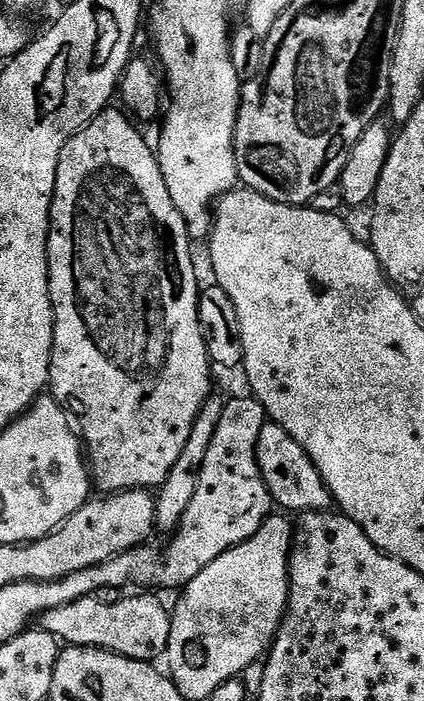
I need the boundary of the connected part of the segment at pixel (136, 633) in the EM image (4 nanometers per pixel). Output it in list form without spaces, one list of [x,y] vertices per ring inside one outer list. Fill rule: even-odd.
[[[125,595],[114,606],[105,606],[95,596],[87,596],[78,602],[58,606],[42,617],[43,631],[74,648],[105,648],[108,652],[122,654],[126,658],[156,662],[167,653],[172,629],[172,612],[159,600],[159,595]]]

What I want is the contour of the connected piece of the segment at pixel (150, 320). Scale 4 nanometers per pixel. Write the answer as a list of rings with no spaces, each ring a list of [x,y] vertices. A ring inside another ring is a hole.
[[[119,107],[117,108],[105,108],[81,132],[74,134],[70,142],[66,142],[66,150],[62,150],[62,158],[58,158],[58,174],[48,219],[48,285],[54,310],[54,342],[48,388],[52,399],[67,409],[73,417],[84,416],[82,440],[86,445],[90,476],[95,487],[101,488],[101,493],[104,494],[129,492],[135,488],[159,489],[160,485],[166,482],[170,470],[174,470],[174,462],[182,458],[182,450],[186,450],[186,442],[190,439],[190,432],[194,430],[198,414],[214,392],[214,365],[208,359],[200,325],[202,283],[200,284],[199,278],[196,277],[196,264],[192,261],[194,241],[188,234],[187,222],[182,218],[182,214],[178,214],[178,206],[174,206],[174,198],[170,198],[170,190],[166,190],[166,182],[162,178],[160,162],[153,145],[151,148],[144,141],[143,134],[135,128],[137,125]]]

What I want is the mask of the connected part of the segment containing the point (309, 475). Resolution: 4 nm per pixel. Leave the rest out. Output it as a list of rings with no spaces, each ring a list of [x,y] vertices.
[[[266,422],[262,426],[262,434],[258,436],[258,446],[256,447],[256,461],[260,467],[262,478],[268,487],[273,501],[280,504],[285,513],[303,514],[305,512],[323,512],[333,507],[334,501],[322,474],[318,474],[318,466],[310,462],[310,454],[282,430],[282,426]]]

